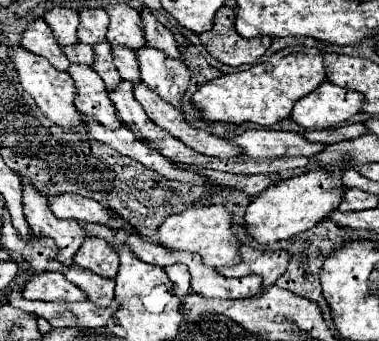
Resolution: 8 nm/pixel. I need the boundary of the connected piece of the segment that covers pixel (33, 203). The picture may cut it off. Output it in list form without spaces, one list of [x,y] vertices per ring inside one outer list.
[[[20,175],[22,183],[22,205],[24,205],[24,217],[32,229],[34,235],[38,237],[50,237],[56,241],[56,245],[62,249],[60,251],[60,261],[70,265],[74,253],[84,241],[84,231],[78,221],[72,219],[58,219],[50,211],[48,199],[32,185],[32,181],[24,175]]]

